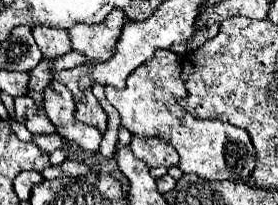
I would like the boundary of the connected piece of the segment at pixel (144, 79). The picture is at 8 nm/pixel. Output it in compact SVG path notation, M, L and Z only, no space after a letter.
M157 51L153 59L137 69L137 73L129 75L125 89L105 87L105 97L119 111L123 127L139 137L163 137L169 141L181 157L179 169L183 173L193 173L207 181L245 181L255 169L255 149L249 133L231 123L191 117L177 103L183 95L181 61L173 51Z

